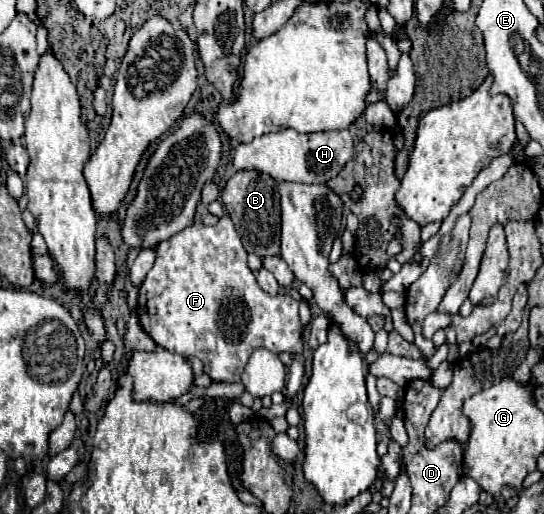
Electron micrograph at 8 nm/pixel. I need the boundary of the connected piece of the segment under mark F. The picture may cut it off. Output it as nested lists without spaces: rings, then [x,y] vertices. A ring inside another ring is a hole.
[[[223,216],[215,226],[205,226],[201,220],[195,220],[185,230],[161,242],[155,252],[157,260],[139,288],[137,314],[143,330],[155,340],[157,346],[175,354],[197,356],[205,364],[205,374],[213,382],[239,382],[239,374],[243,372],[251,350],[259,346],[275,354],[299,354],[303,350],[299,302],[285,294],[271,296],[259,288],[247,266],[247,252],[229,216]]]

